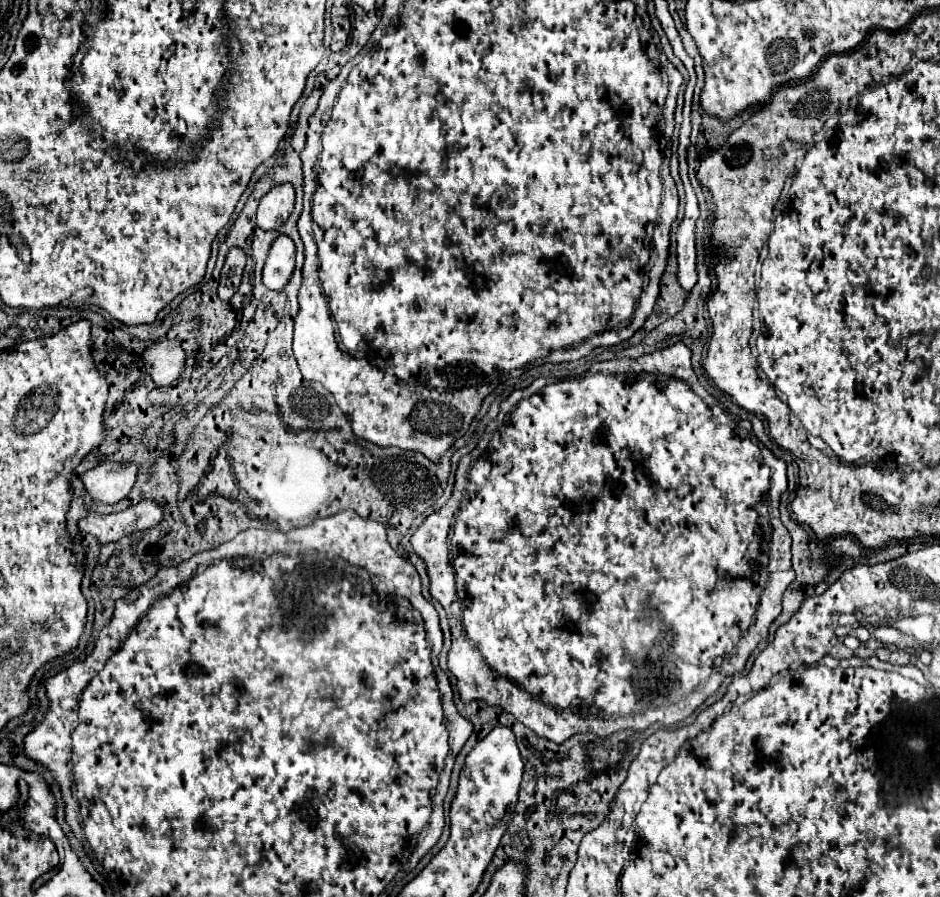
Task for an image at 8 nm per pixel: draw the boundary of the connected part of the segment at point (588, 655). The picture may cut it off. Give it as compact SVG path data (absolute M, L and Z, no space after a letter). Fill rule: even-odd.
M676 343L676 345L672 345L672 347L668 347L668 349L662 349L662 351L656 351L656 353L652 353L652 355L642 355L642 357L638 357L638 359L620 359L618 361L618 367L616 367L616 361L606 361L606 363L594 363L592 367L590 367L590 371L588 373L598 373L598 375L590 375L590 377L580 377L580 379L568 379L568 381L558 381L558 383L554 383L554 385L548 385L548 387L544 387L540 393L536 393L536 395L532 395L532 397L528 397L528 399L522 399L520 401L520 405L516 407L516 411L514 413L510 413L508 415L508 419L504 421L504 425L492 435L492 441L490 441L490 445L488 445L488 451L474 463L474 467L472 467L472 471L470 471L470 479L468 479L468 487L466 487L466 471L468 471L468 467L472 465L472 457L464 457L462 461L460 461L460 465L458 465L458 471L456 471L456 485L454 485L454 493L452 493L452 497L448 499L448 503L440 509L440 511L436 511L436 513L432 513L418 529L416 529L416 533L412 535L412 547L414 547L414 551L424 559L424 563L426 563L426 567L428 567L428 577L430 577L430 595L444 607L444 611L446 611L446 615L448 615L448 621L450 621L450 631L452 631L452 645L450 645L450 651L448 651L448 671L456 677L456 687L458 687L458 693L460 693L460 697L464 699L464 701L472 701L472 699L482 699L482 701L486 701L488 705L498 705L498 707L502 707L502 709L506 709L508 713L512 713L518 721L522 721L526 727L530 727L536 735L540 735L540 737L546 737L546 739L550 739L550 741L554 741L554 743L564 743L566 739L570 739L572 735L576 735L576 733L596 733L598 737L606 737L606 735L610 735L610 733L616 733L616 731L622 731L622 729L628 729L628 727L634 727L636 731L644 731L644 727L648 727L650 723L661 723L663 725L672 725L672 723L676 723L676 721L682 721L682 719L686 719L686 717L690 717L694 711L696 711L702 703L704 703L711 695L714 694L714 691L720 687L720 683L724 681L724 675L734 675L736 671L742 671L744 669L744 663L746 663L746 659L750 657L750 653L756 649L756 645L762 641L762 639L766 639L768 637L768 629L770 629L770 625L772 625L772 621L782 613L782 605L780 605L780 599L782 599L782 593L786 591L786 587L794 581L794 569L792 567L768 567L768 575L766 575L766 571L764 571L764 567L758 563L758 557L762 555L762 527L760 527L760 517L764 515L764 495L766 495L766 503L768 503L768 507L770 507L770 525L772 525L772 537L770 537L770 545L768 545L768 557L770 557L770 563L772 565L790 565L790 533L784 529L784 525L782 525L782 521L780 521L780 513L778 513L778 501L780 501L780 495L786 491L786 487L788 487L788 483L786 483L786 463L784 461L778 461L764 445L762 445L762 457L760 457L760 449L758 449L758 445L754 445L750 439L740 439L738 437L738 433L736 433L736 423L720 409L720 407L708 407L688 385L694 385L696 383L696 375L694 375L694 369L692 369L692 363L690 363L690 349L684 345L684 343ZM628 371L634 371L632 375L602 375L602 373L628 373ZM462 499L462 505L460 505L460 511L458 511L458 517L456 517L456 525L454 525L454 535L452 535L452 565L454 565L454 569L452 569L452 565L450 565L450 555L448 555L448 535L450 535L450 529L452 529L452 519L454 519L454 509L458 509L458 501ZM632 619L644 619L642 623L644 623L644 627L638 627L638 625L632 625ZM626 633L628 635L632 635L634 633L634 639L636 639L636 645L634 645L634 651L640 651L640 653L644 653L644 663L634 663L634 659L632 661L628 661L626 663L626 649L624 649L624 637L626 637ZM694 691L694 701L688 701L688 703L676 703L680 697L684 697L686 693L692 693ZM660 703L674 703L674 705L668 705L668 711L644 711L644 713L640 713L640 715L630 715L632 719L630 719L630 723L628 723L628 717L614 717L614 715L628 715L628 713L638 713L638 711L642 711L642 709L646 709L646 707L654 707L654 705L660 705ZM564 709L570 709L570 711L578 711L578 713L582 713L582 715L596 715L596 717L578 717L576 713L568 713L568 711L564 711Z

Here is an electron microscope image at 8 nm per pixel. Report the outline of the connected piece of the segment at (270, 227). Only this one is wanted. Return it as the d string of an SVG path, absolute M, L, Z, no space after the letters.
M282 183L270 189L260 199L256 223L264 231L278 231L292 211L294 211L294 187L290 183Z

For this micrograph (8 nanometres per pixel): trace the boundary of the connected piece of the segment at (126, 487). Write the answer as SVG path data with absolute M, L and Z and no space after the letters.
M108 461L108 463L100 463L98 467L86 471L82 475L82 481L94 501L112 505L130 493L132 485L136 481L136 475L138 475L136 463Z

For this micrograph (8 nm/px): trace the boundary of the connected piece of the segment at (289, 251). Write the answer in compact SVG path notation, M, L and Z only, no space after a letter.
M280 235L272 243L264 271L262 271L262 281L268 289L284 291L294 271L294 251L296 251L294 243L288 235Z

